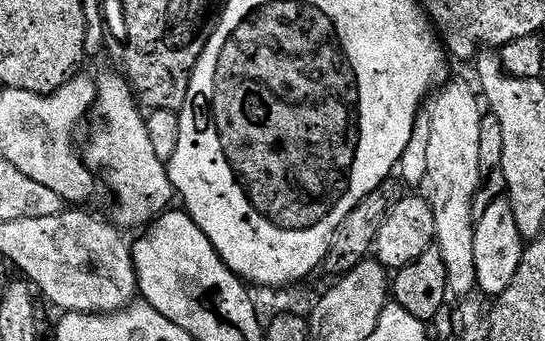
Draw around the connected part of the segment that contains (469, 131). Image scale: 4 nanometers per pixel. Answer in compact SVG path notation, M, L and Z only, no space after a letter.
M450 81L432 99L434 102L431 107L431 140L427 147L427 172L429 173L427 186L433 189L431 205L437 233L435 246L441 251L443 264L447 264L449 293L453 296L474 293L477 290L473 198L477 194L477 189L481 187L479 124L483 113L483 102L478 91L474 90L465 82Z

